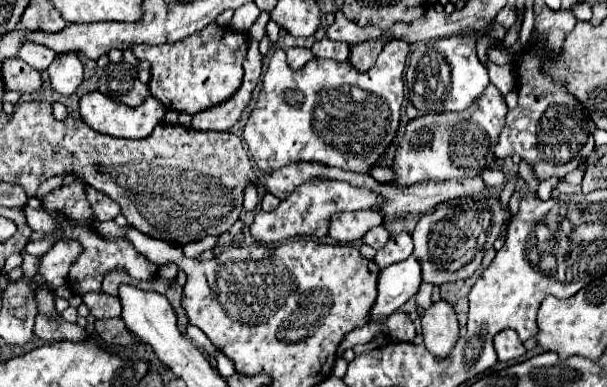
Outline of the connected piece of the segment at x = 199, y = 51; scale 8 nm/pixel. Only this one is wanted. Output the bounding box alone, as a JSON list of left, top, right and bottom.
[132,22,250,114]

